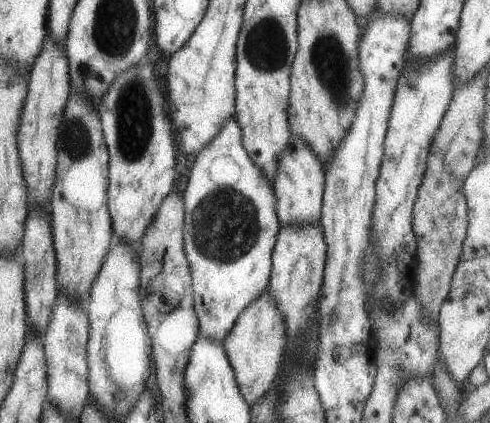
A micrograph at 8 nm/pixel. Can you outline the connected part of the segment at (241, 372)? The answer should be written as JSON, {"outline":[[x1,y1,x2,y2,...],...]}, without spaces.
{"outline":[[265,289,239,314,233,327,222,341,239,393,249,407,255,405,256,401,263,397,278,375,286,340,284,325,281,312]]}

